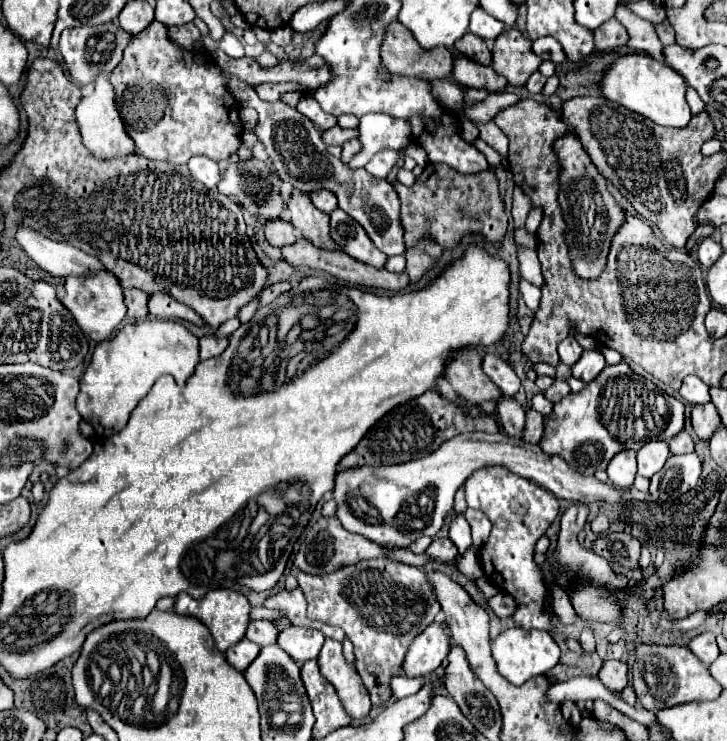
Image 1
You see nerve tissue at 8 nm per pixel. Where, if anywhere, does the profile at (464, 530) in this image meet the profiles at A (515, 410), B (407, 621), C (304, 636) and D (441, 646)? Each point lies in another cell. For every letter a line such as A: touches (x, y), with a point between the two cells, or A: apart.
A: apart
B: apart
C: apart
D: apart

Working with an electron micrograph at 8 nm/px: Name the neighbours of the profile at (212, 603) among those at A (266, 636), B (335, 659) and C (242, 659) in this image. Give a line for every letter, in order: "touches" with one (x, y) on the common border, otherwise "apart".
A: touches (246, 628)
B: apart
C: touches (234, 644)

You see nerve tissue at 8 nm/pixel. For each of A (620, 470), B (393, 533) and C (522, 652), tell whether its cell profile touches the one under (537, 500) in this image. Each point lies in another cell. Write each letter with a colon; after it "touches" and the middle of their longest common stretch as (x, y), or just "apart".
A: apart
B: touches (515, 474)
C: touches (534, 629)

